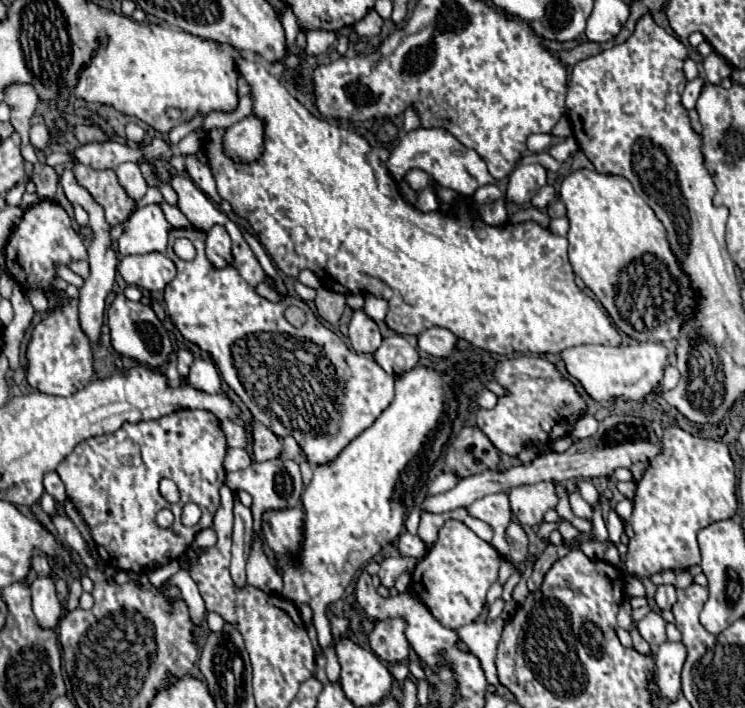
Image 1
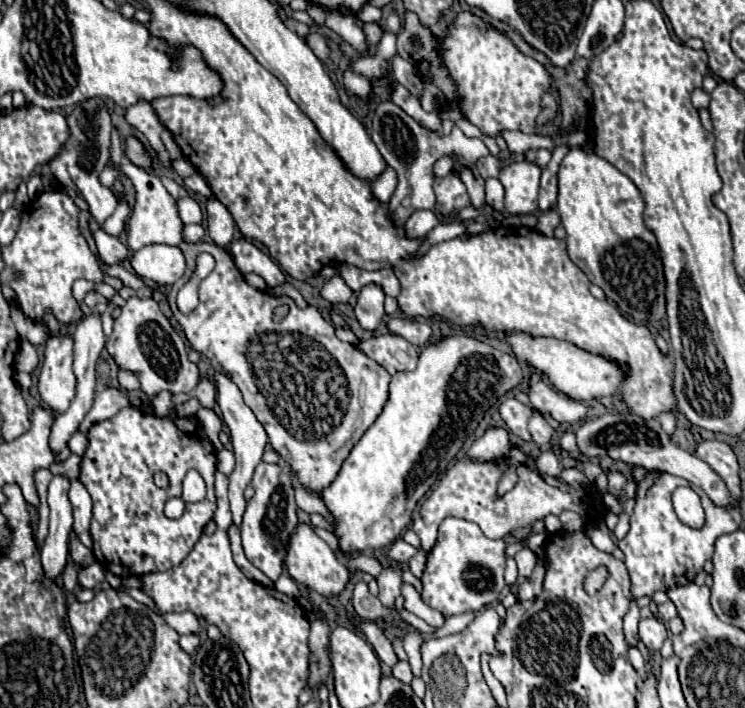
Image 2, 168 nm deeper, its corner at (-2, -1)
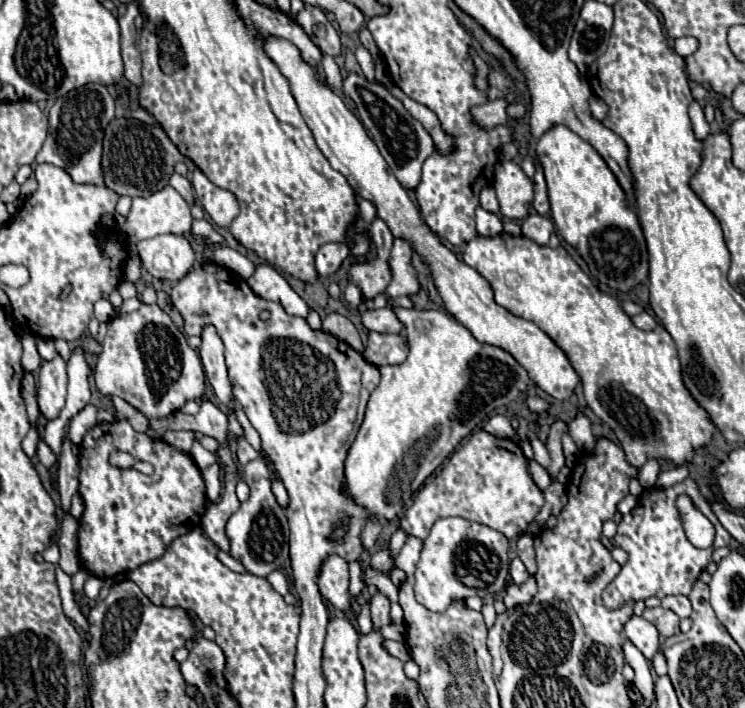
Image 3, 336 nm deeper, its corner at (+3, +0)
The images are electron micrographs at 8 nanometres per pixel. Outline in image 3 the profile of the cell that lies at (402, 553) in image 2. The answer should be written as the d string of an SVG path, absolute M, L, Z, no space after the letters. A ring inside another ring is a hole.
M382 548L382 550L378 550L378 552L372 556L370 564L372 564L374 568L378 568L380 572L390 572L390 570L394 568L394 560L392 560L392 552L390 552L390 548Z

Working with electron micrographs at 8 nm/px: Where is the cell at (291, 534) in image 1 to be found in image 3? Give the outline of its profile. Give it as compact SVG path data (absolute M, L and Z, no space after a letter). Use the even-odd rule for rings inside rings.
M330 554L318 570L320 594L338 610L350 608L348 594L348 562L338 554Z

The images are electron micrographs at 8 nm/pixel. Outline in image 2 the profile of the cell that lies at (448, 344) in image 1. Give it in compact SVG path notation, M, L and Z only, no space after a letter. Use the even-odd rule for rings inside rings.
M391 317L387 321L387 329L395 335L405 337L409 343L423 347L427 339L431 337L431 327L425 321L415 321L415 319L401 319L401 317Z

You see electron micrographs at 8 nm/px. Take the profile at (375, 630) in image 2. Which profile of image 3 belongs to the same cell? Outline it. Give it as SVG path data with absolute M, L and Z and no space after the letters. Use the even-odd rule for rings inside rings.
M389 624L384 628L380 628L380 634L384 638L390 638L390 640L404 640L404 626Z

